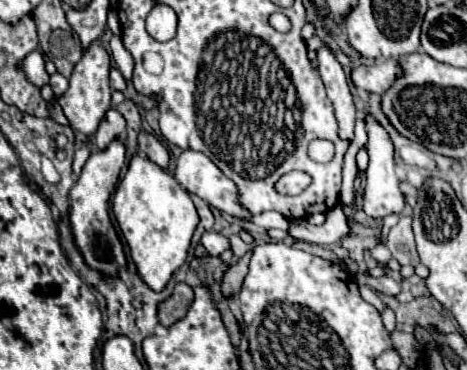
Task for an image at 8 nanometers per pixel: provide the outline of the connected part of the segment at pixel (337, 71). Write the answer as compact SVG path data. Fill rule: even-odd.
M322 45L318 49L318 71L324 81L326 93L334 103L336 119L340 125L340 137L352 139L354 137L354 105L352 105L350 87L348 87L342 65L336 61L336 57L328 45Z

